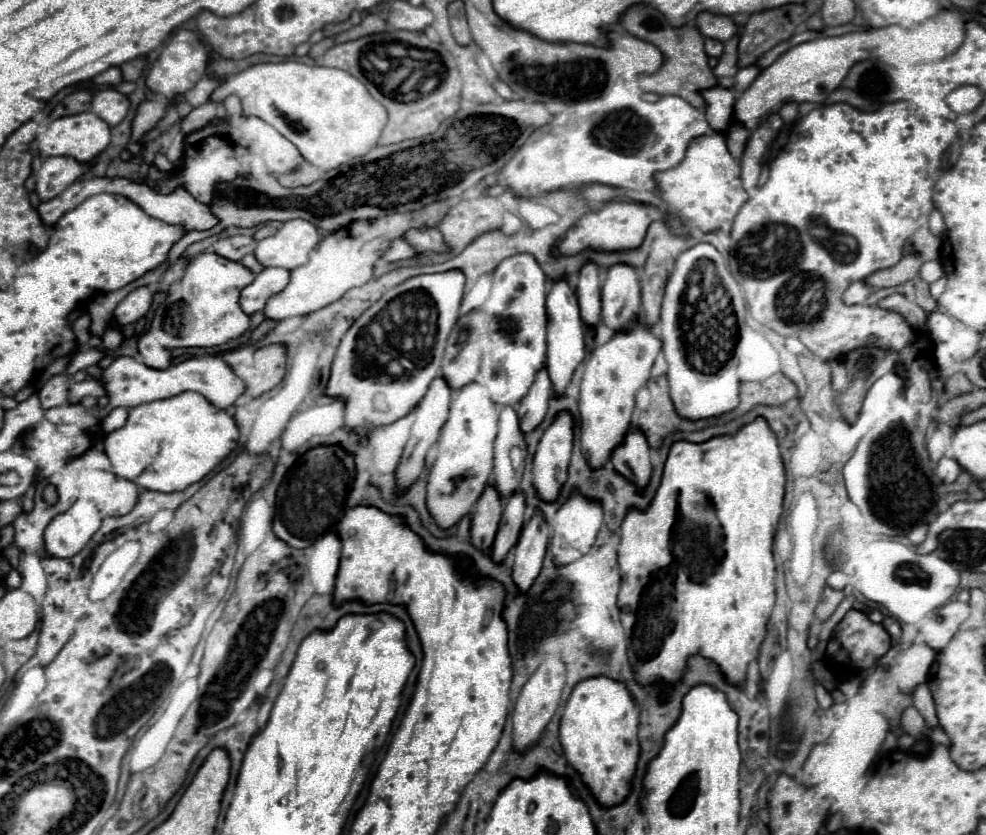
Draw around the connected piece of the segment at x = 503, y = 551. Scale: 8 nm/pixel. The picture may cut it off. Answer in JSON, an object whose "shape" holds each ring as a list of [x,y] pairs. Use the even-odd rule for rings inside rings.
{"shape":[[[512,495],[504,503],[502,521],[492,545],[492,557],[494,561],[504,561],[510,553],[510,549],[518,543],[522,525],[526,521],[526,507],[524,507],[524,495]]]}

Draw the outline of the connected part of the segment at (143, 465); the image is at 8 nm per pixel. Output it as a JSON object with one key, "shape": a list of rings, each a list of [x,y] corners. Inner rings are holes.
{"shape":[[[186,391],[130,409],[126,425],[106,435],[104,449],[118,477],[136,483],[140,489],[172,493],[184,491],[214,471],[236,449],[238,435],[238,425],[230,413],[210,405],[200,393]]]}

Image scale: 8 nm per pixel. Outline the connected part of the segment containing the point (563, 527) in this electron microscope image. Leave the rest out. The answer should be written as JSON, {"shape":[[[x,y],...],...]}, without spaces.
{"shape":[[[572,493],[570,499],[558,509],[554,523],[552,523],[554,535],[552,535],[552,543],[550,543],[550,553],[552,553],[554,565],[562,567],[562,565],[568,565],[568,563],[584,557],[590,551],[590,547],[594,545],[600,525],[602,525],[602,507],[598,503],[584,499],[578,493]]]}

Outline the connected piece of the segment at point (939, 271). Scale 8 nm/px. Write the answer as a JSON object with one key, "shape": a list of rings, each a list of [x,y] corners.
{"shape":[[[928,261],[920,269],[920,279],[924,279],[926,283],[934,283],[942,275],[944,275],[944,269],[942,269],[942,263],[940,261]]]}

